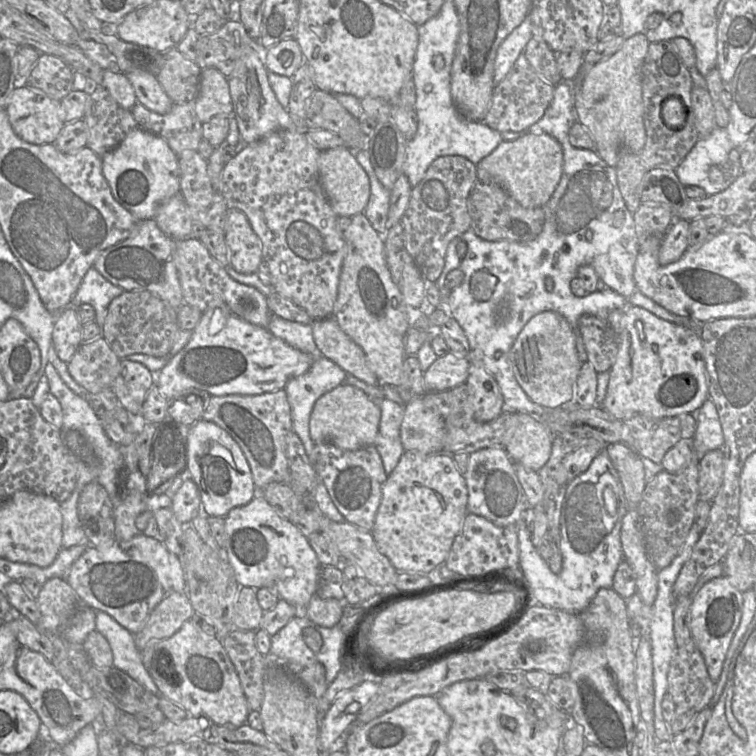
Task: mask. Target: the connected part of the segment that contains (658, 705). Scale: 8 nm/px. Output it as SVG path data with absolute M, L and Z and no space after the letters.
M694 523L691 527L684 545L679 554L674 558L670 565L658 570L658 592L655 602L652 606L643 603L639 594L636 592L626 600L626 607L629 620L637 623L641 628L641 635L649 633L652 648L653 661L653 683L654 683L654 727L655 735L659 741L671 741L673 734L670 731L669 724L666 723L662 714L662 701L668 692L668 671L671 661L676 652L676 643L674 637L674 608L677 598L673 593L675 581L686 561L690 558L695 544L701 535L701 530Z

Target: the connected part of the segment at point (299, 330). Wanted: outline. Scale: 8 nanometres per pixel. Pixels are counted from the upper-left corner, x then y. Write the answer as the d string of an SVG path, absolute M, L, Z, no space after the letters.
M272 314L267 330L289 346L313 357L318 355L310 324L285 320Z

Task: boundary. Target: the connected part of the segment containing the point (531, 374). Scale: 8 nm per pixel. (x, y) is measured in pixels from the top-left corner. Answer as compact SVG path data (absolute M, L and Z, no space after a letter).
M543 311L533 316L511 347L510 363L517 382L534 403L554 409L574 401L582 362L576 350L575 333L560 313Z

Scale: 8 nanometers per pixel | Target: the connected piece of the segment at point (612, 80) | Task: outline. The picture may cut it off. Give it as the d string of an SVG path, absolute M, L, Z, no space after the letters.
M638 33L626 38L617 52L591 67L583 79L581 90L574 97L576 121L581 123L592 136L595 150L600 158L614 168L620 150L638 153L643 149L646 142L641 70L649 43L645 33Z

